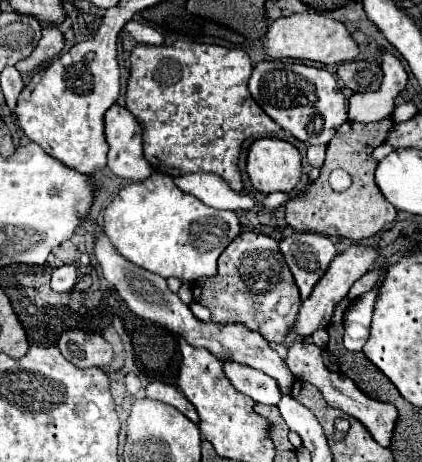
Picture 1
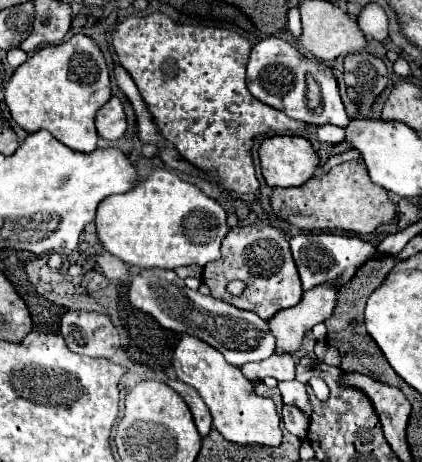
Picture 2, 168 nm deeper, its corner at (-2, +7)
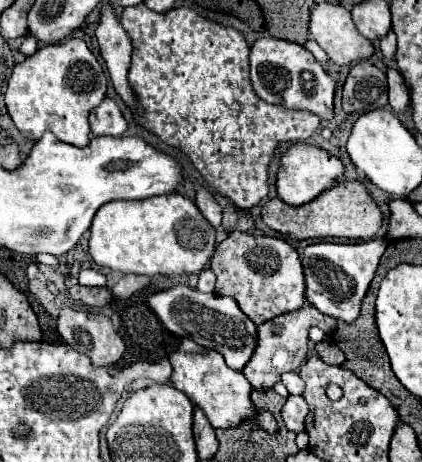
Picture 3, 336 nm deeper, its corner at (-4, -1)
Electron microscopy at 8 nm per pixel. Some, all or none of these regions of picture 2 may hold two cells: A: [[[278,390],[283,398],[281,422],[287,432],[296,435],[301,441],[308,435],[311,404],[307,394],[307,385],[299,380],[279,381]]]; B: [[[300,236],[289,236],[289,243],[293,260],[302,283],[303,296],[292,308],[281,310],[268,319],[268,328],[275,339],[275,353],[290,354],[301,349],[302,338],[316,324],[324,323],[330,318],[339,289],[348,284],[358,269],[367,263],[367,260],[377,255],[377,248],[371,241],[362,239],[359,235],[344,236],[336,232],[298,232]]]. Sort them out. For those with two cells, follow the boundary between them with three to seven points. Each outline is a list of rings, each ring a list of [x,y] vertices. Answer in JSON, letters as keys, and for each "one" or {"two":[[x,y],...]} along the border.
{"A":{"two":[[284,404],[297,406],[309,417]]},"B":{"two":[[338,289],[334,285],[320,284],[305,291]]}}

